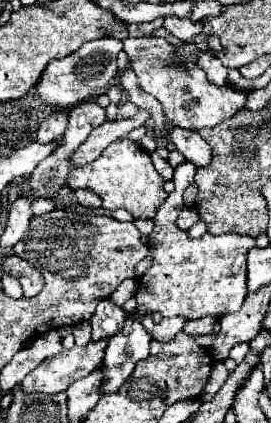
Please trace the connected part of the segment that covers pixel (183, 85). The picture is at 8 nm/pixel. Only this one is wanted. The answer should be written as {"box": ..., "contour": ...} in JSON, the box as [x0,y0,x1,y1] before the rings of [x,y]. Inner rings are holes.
{"box":[124,36,246,130],"contour":[[[144,36],[144,38],[126,38],[124,52],[132,60],[132,70],[138,76],[138,84],[144,92],[152,94],[164,110],[164,116],[170,124],[180,126],[184,130],[202,130],[214,128],[222,120],[232,118],[246,104],[246,94],[234,90],[230,86],[216,86],[206,78],[202,68],[186,70],[174,64],[176,48],[168,44],[164,38]]]}

